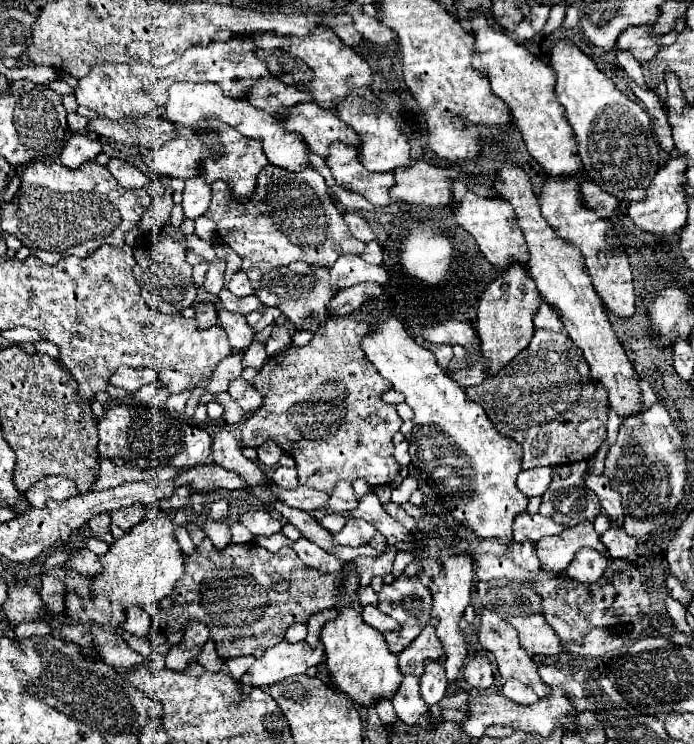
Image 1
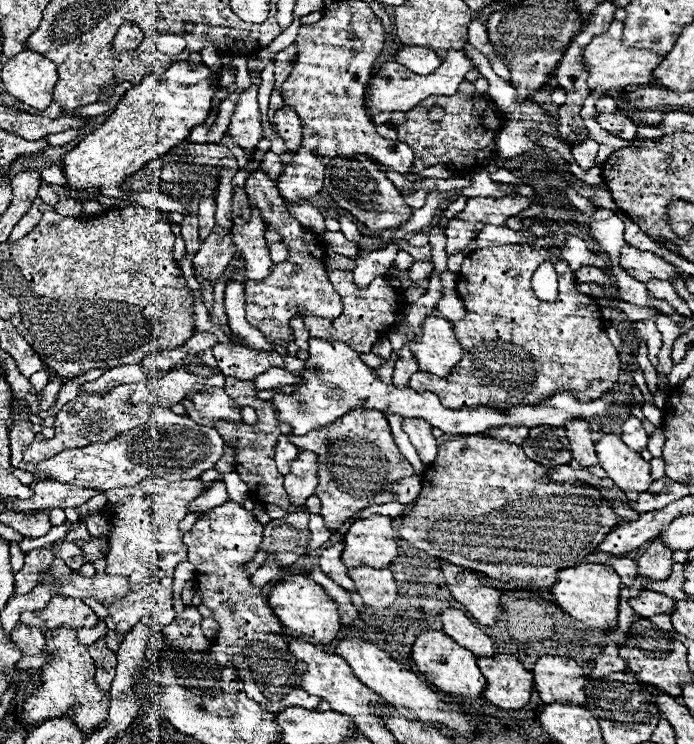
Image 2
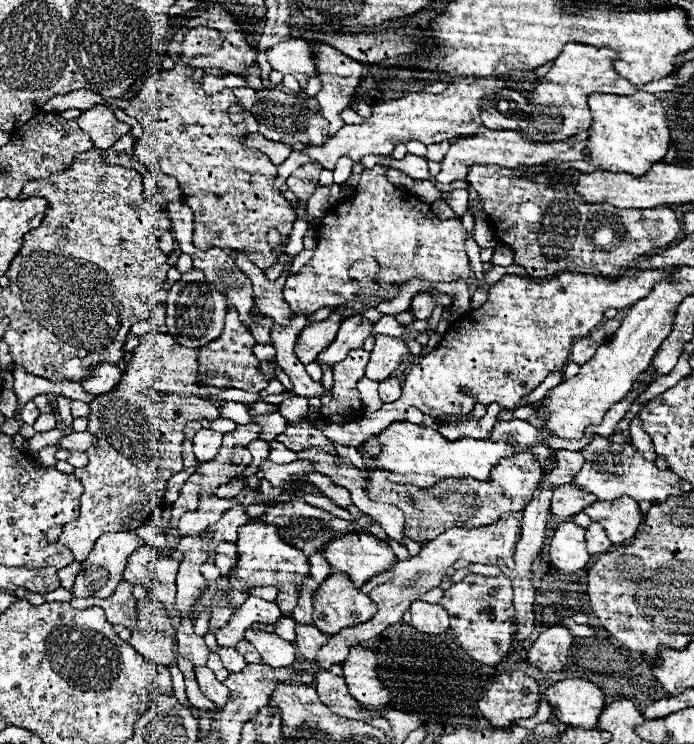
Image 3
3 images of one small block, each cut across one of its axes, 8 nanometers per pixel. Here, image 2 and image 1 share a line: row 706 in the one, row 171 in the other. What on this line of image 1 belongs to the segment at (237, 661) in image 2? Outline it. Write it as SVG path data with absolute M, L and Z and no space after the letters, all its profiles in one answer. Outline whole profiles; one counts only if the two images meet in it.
M268 164L258 178L252 198L254 200L248 202L234 200L228 184L216 180L212 184L212 202L206 212L206 216L216 222L222 242L242 256L242 270L250 280L262 280L266 272L296 260L330 268L338 256L362 254L366 248L366 244L356 240L346 228L342 214L328 196L324 178L314 168L286 172L284 168Z

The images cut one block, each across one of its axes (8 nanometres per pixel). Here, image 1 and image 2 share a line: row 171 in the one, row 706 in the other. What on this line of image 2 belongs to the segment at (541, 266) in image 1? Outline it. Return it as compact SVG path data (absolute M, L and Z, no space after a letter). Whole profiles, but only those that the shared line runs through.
M498 654L494 658L478 658L478 668L488 682L482 696L490 704L504 710L520 710L528 704L534 678L514 656Z

